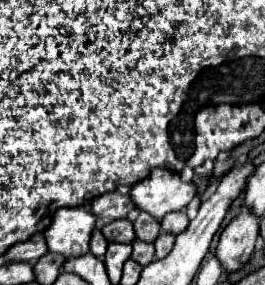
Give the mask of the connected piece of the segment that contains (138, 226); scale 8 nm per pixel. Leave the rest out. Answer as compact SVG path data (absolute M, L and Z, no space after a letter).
M141 211L139 217L135 219L135 235L139 241L153 243L161 233L161 221L155 217L149 217L149 213Z

